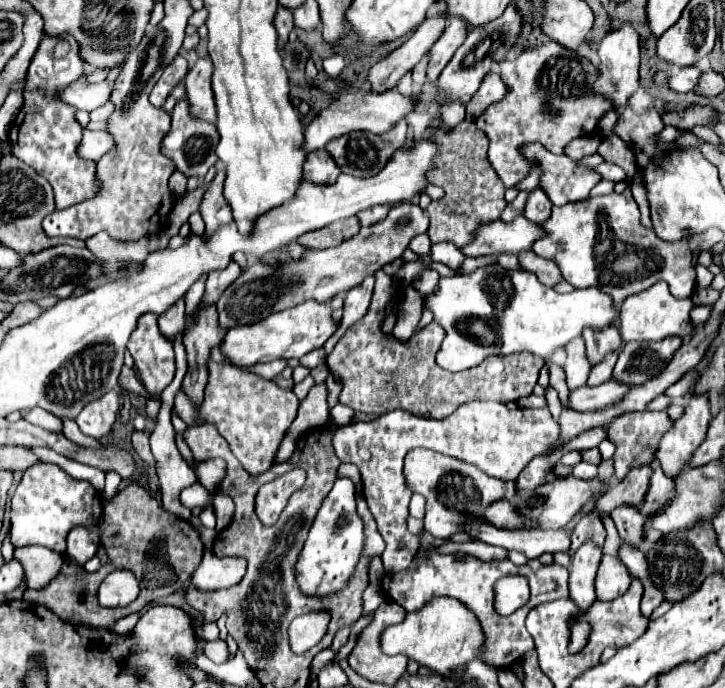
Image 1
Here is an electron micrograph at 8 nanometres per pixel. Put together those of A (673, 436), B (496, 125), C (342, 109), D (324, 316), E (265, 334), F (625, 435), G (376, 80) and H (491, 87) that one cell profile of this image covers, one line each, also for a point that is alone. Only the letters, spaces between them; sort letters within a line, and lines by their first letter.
A
B
C
D E
F
G
H

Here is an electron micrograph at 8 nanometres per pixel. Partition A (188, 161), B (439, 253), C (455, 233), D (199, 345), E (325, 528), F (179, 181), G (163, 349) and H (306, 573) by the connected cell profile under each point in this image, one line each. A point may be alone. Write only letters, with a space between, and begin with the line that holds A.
A
B
C
D
E H
F
G

